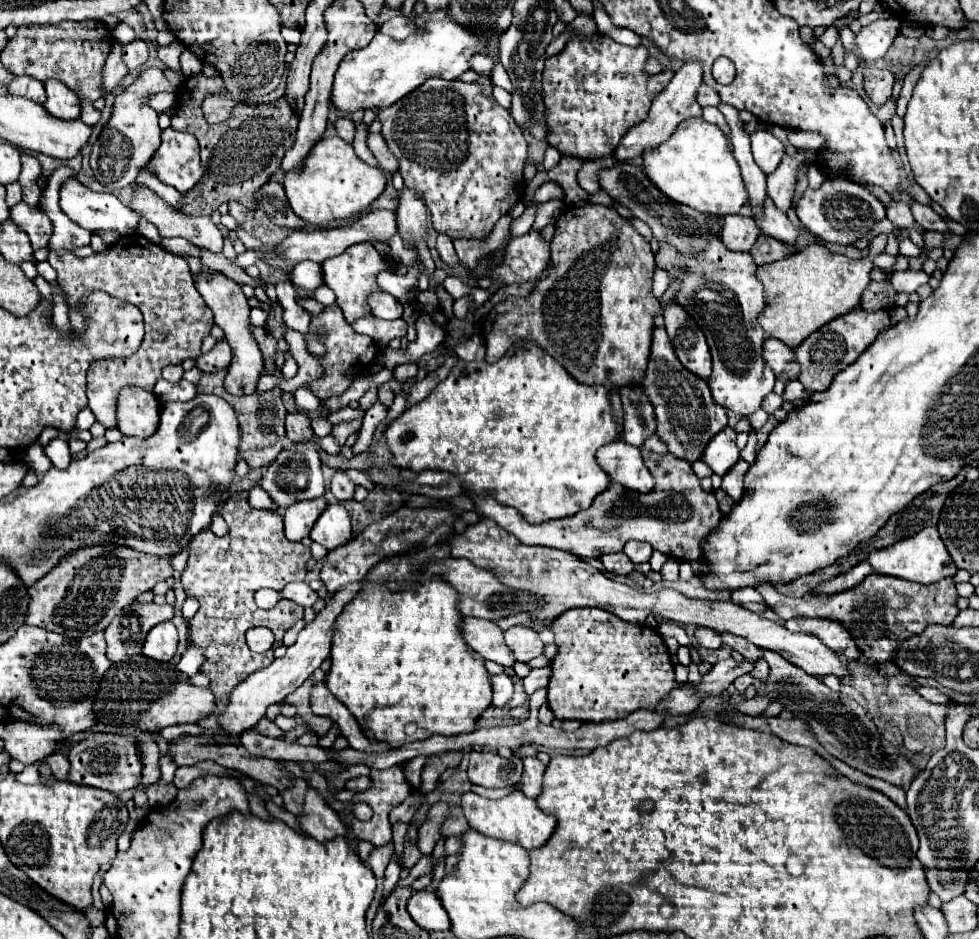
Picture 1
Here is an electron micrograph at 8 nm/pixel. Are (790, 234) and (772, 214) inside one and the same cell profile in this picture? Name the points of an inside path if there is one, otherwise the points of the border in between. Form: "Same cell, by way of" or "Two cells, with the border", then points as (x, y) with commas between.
Same cell, by way of (779, 224)

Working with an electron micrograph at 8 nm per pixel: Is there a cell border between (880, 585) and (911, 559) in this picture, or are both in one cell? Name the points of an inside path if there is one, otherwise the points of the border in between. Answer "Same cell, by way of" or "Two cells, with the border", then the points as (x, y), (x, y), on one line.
Two cells, with the border (872, 573), (894, 576), (895, 578), (902, 578), (903, 580), (926, 585), (934, 584), (945, 578), (953, 579)

